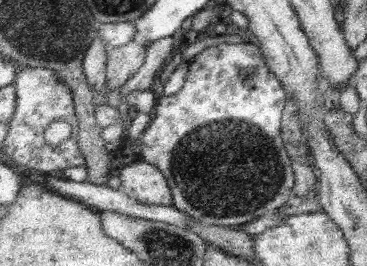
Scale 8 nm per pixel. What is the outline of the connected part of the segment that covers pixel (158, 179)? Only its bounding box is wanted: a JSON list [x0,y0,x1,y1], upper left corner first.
[119,161,173,206]

